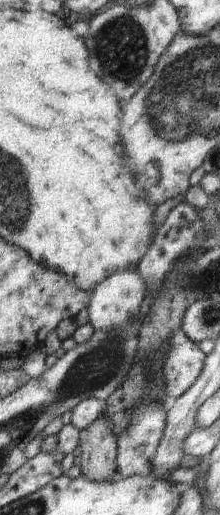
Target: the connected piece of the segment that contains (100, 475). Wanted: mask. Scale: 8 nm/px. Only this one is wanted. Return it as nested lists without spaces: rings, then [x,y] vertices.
[[[104,413],[103,416],[100,416],[95,423],[92,423],[91,427],[81,430],[79,438],[80,440],[77,452],[81,457],[81,475],[85,476],[92,482],[113,482],[113,476],[118,472],[118,437],[110,429],[106,413]]]

